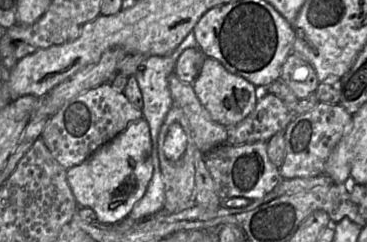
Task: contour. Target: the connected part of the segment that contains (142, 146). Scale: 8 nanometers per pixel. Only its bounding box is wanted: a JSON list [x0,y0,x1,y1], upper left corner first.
[67,117,153,224]

